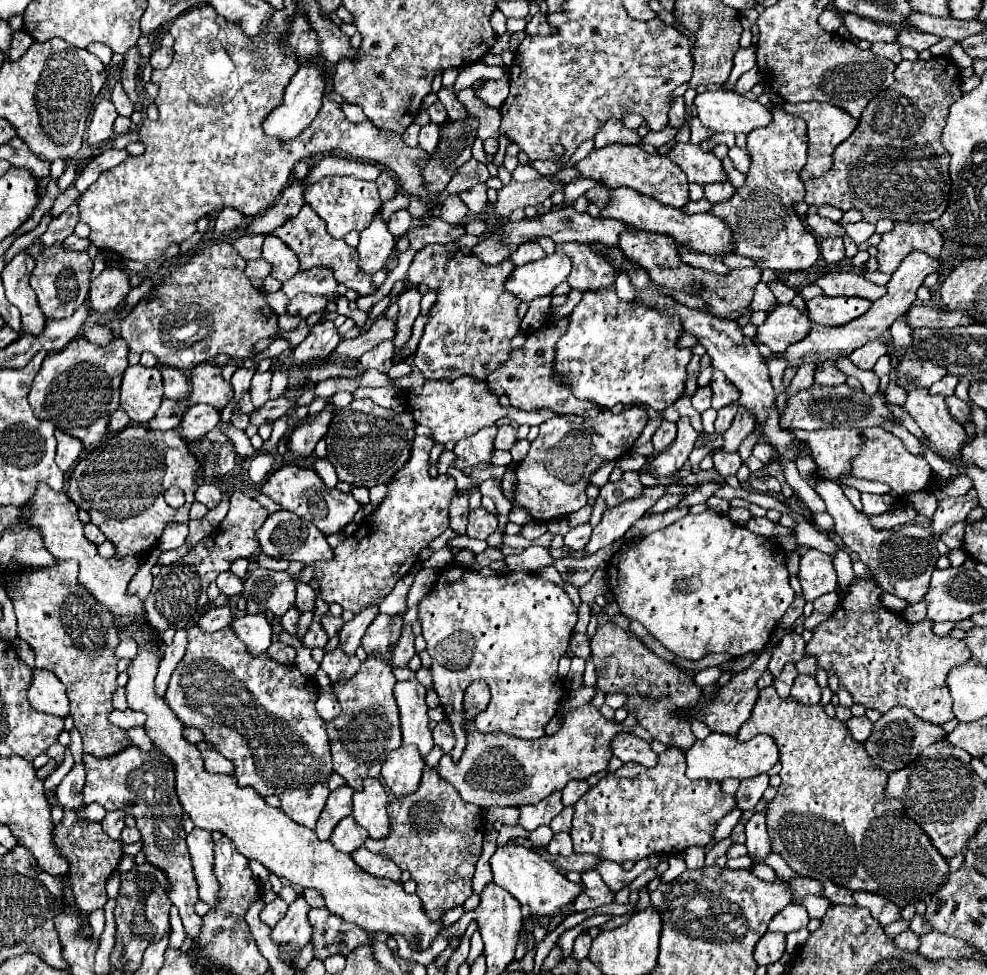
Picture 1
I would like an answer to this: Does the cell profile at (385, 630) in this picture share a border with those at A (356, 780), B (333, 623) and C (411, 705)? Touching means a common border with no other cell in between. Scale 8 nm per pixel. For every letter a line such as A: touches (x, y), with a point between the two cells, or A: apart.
A: touches (382, 655)
B: apart
C: apart

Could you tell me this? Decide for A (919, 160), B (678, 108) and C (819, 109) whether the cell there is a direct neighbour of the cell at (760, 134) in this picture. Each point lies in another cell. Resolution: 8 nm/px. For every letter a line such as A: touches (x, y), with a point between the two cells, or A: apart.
A: touches (804, 190)
B: apart
C: touches (806, 137)

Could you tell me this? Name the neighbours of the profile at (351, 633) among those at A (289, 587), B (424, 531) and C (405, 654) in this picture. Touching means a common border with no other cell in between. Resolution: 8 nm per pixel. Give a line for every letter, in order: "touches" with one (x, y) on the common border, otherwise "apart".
A: apart
B: touches (366, 606)
C: apart

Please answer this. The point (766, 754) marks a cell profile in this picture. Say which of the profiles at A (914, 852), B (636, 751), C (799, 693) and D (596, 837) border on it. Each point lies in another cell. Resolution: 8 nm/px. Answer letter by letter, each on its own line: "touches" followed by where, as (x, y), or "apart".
A: touches (762, 733)
B: apart
C: apart
D: touches (696, 779)

